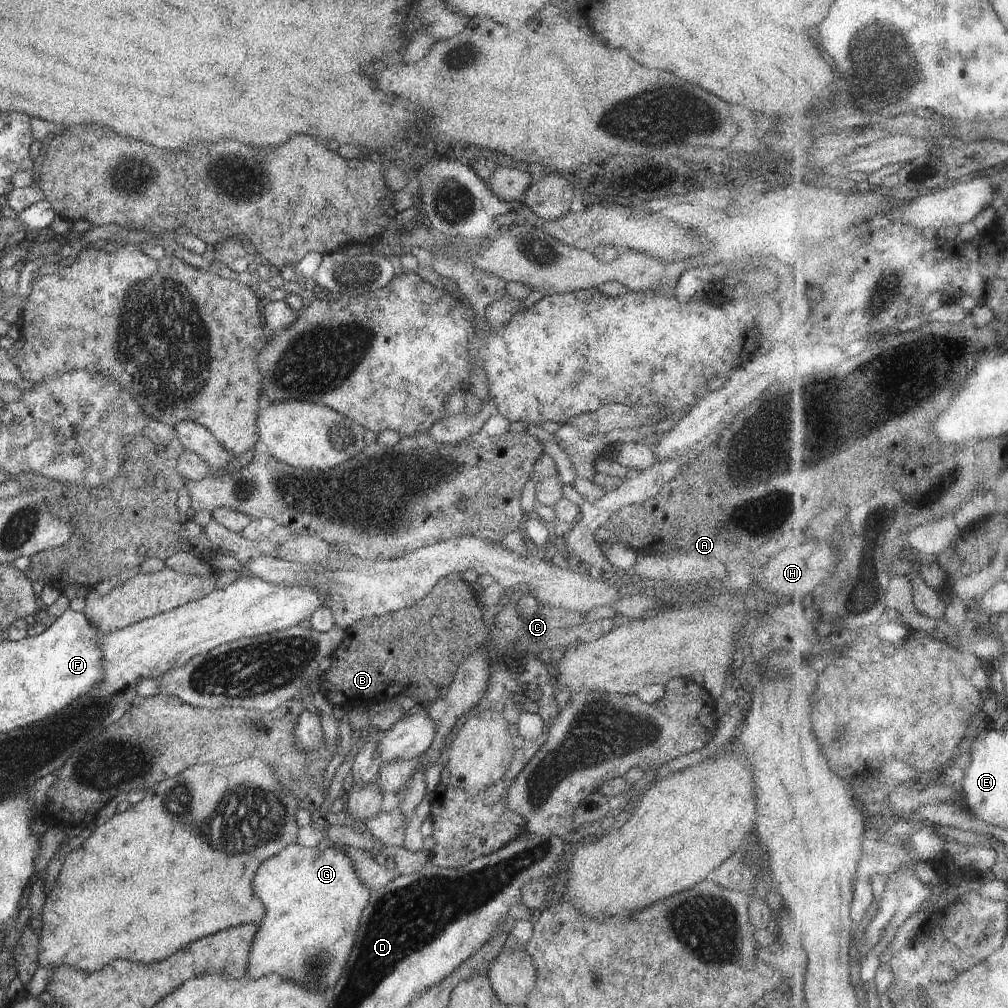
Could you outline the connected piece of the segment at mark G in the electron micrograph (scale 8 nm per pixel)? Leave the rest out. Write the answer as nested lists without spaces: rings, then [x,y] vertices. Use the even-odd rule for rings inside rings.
[[[290,845],[276,856],[264,860],[258,874],[255,874],[252,888],[264,904],[265,913],[250,949],[245,976],[256,980],[270,973],[280,974],[302,988],[308,985],[310,990],[326,990],[328,993],[342,976],[358,933],[362,910],[368,906],[371,896],[370,886],[358,878],[350,856],[335,847],[322,851],[321,848]]]

